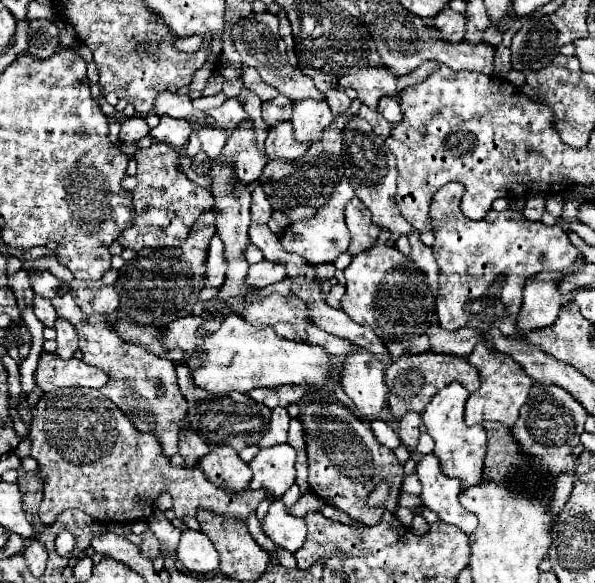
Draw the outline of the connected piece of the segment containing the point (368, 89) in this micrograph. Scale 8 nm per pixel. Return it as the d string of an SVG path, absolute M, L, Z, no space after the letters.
M365 67L353 75L343 75L339 85L353 89L369 109L377 109L381 97L397 93L397 79L385 67Z

